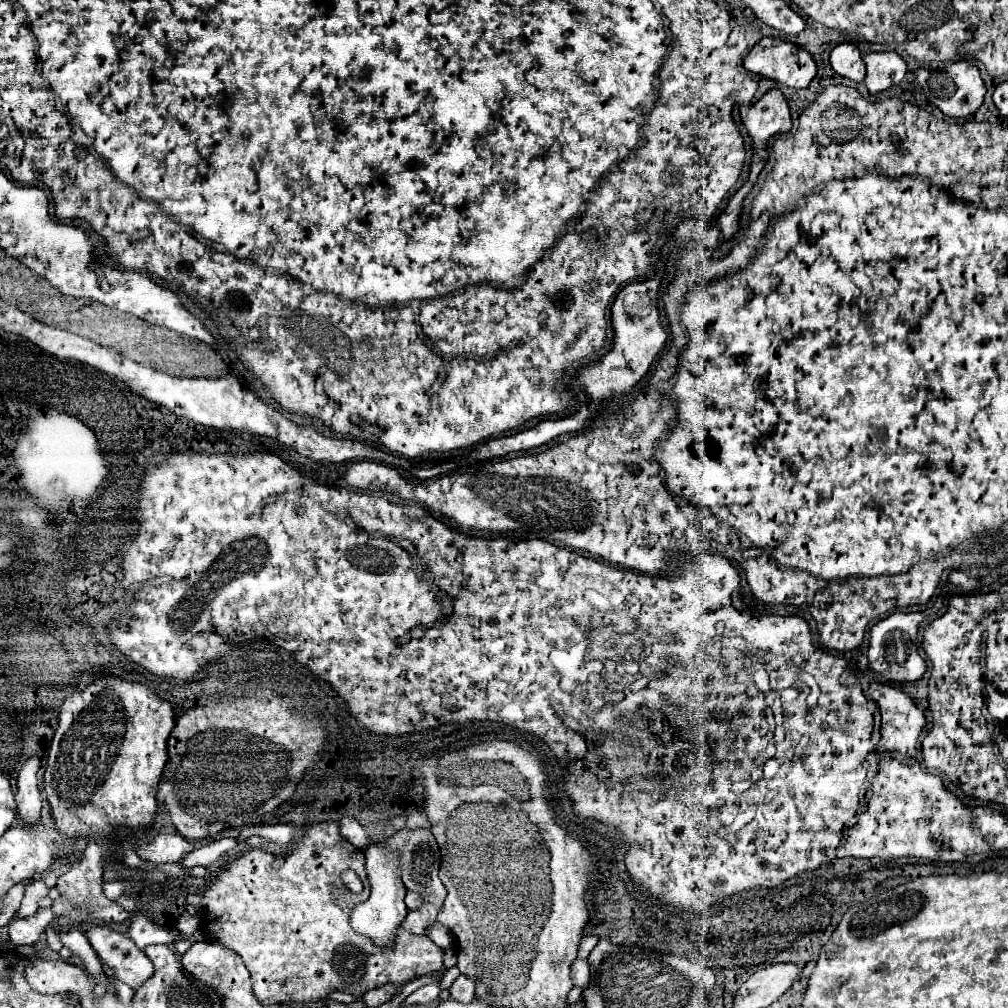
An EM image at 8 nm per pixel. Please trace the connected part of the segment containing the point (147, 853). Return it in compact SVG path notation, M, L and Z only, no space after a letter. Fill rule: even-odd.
M160 833L154 841L139 839L136 843L139 857L152 863L178 863L194 847L178 833Z

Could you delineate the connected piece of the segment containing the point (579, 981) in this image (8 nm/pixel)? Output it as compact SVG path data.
M576 959L572 963L572 981L576 987L580 987L582 991L588 987L590 983L590 967L588 967L588 961L584 959Z

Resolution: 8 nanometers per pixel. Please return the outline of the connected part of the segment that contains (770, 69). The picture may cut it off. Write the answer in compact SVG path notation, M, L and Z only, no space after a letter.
M764 37L758 41L744 59L744 67L796 89L808 87L816 75L816 63L810 53L776 37Z

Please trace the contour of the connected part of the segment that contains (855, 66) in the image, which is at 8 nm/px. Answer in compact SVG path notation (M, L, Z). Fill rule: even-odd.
M842 43L842 45L834 47L830 53L830 65L832 65L834 73L840 77L852 79L856 83L864 81L866 67L864 67L858 47L852 43Z

